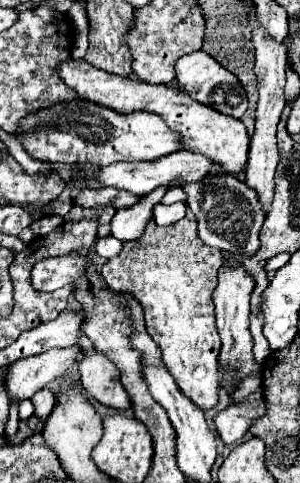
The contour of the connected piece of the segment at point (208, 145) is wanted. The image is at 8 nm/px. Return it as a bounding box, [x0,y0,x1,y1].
[59,59,249,171]

